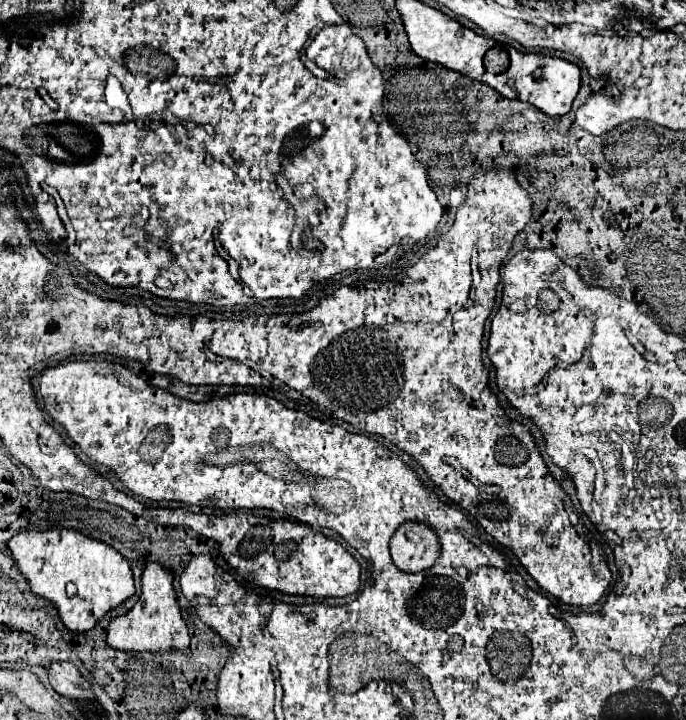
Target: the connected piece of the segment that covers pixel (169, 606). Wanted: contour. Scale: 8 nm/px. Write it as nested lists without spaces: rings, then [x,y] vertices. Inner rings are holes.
[[[148,561],[142,573],[142,595],[138,603],[124,615],[118,615],[108,625],[108,645],[116,649],[132,651],[168,651],[168,649],[188,649],[190,635],[182,619],[182,607],[178,605],[174,589],[174,573],[158,563]]]

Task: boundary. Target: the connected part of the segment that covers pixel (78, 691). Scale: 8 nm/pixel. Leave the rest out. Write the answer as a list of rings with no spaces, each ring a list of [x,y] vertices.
[[[52,663],[48,667],[48,681],[56,693],[74,701],[92,701],[92,685],[72,663]]]

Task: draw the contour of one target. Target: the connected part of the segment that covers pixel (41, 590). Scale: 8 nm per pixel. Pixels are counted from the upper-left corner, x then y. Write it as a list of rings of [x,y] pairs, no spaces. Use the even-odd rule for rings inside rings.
[[[76,529],[62,531],[18,531],[10,541],[14,561],[30,581],[34,593],[52,601],[70,631],[92,629],[112,607],[134,595],[134,577],[126,557],[108,543],[84,535]],[[66,583],[76,585],[76,595],[68,597]]]

